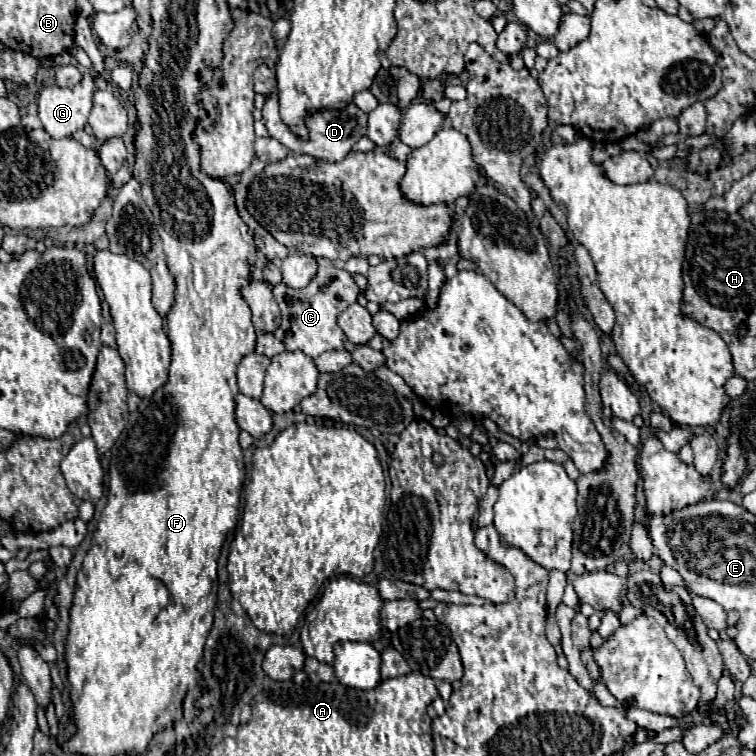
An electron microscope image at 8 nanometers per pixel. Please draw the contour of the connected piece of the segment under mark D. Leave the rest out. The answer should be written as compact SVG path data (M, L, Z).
M274 94L266 98L262 114L264 114L264 124L266 124L268 132L270 132L270 136L274 136L276 140L280 140L286 148L290 148L290 150L294 150L298 154L308 154L308 156L322 158L322 160L328 160L328 162L340 162L352 150L352 146L366 134L366 124L368 124L368 114L364 114L358 106L350 104L346 108L342 108L342 110L316 112L314 116L310 116L310 120L308 120L310 138L308 140L300 140L280 120L280 116L278 116L278 98Z

